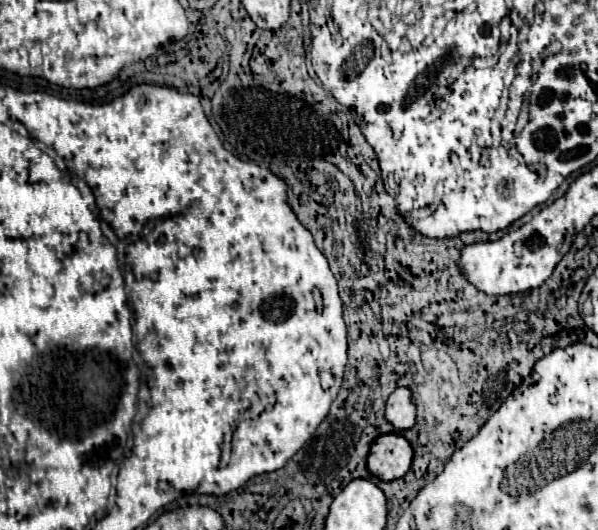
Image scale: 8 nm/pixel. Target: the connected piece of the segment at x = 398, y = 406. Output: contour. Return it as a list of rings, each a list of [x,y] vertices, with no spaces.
[[[397,388],[387,400],[385,418],[397,430],[407,430],[407,428],[413,428],[413,424],[415,424],[415,412],[417,410],[415,410],[411,390],[409,388]]]

